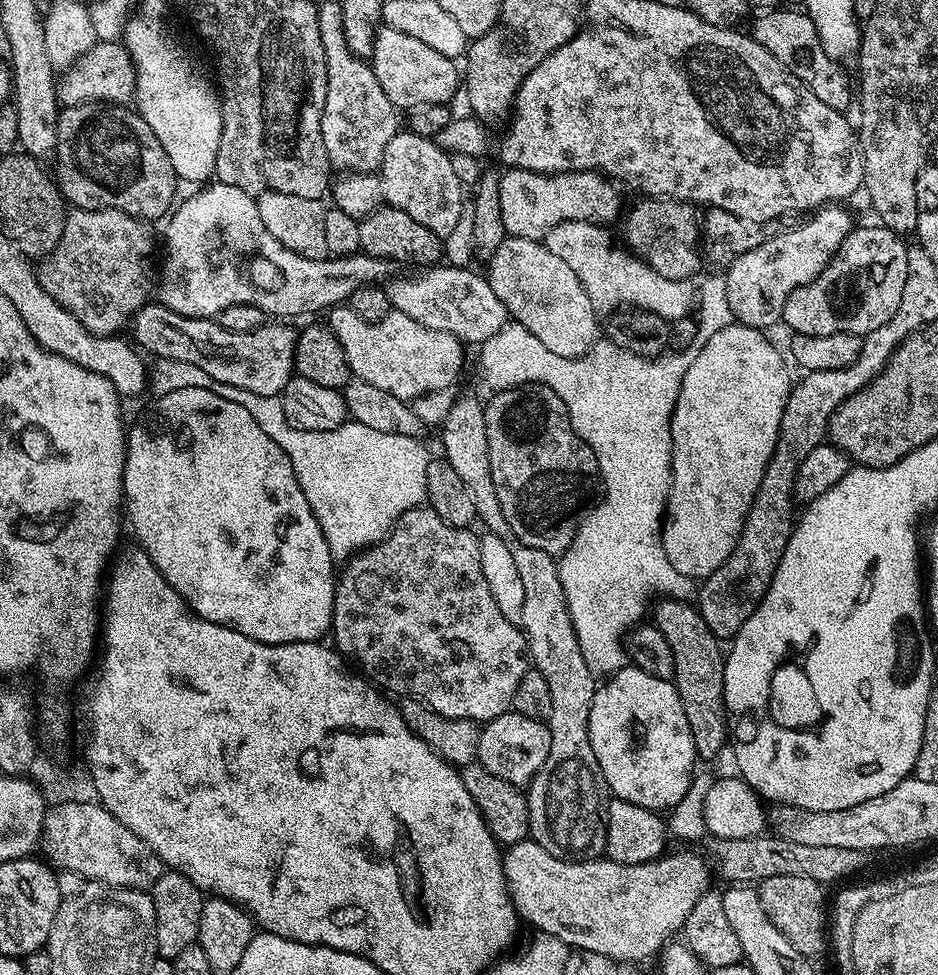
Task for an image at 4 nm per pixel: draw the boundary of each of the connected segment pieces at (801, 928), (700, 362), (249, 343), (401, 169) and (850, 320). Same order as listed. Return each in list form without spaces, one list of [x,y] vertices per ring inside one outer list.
[[[778,874],[774,878],[761,880],[758,885],[762,910],[766,910],[772,925],[792,943],[794,950],[798,950],[798,954],[809,958],[822,955],[824,948],[826,952],[826,925],[829,923],[830,916],[826,911],[826,902],[824,906],[824,888],[825,885],[819,880],[794,878],[794,874]]]
[[[739,322],[719,330],[691,363],[673,406],[672,488],[663,521],[663,542],[670,566],[689,578],[714,574],[726,562],[738,542],[744,518],[776,449],[782,410],[792,392],[794,376],[788,373],[786,356],[784,361],[783,354],[764,336],[767,335],[761,329]]]
[[[149,302],[136,313],[130,324],[130,332],[136,335],[135,343],[152,358],[174,358],[178,362],[190,362],[206,370],[210,378],[238,386],[238,390],[250,390],[250,394],[279,397],[286,382],[294,375],[296,363],[297,329],[287,328],[284,322],[265,322],[258,330],[247,334],[234,334],[212,318],[199,320],[182,314],[174,314],[159,302]]]
[[[407,130],[397,131],[396,136],[390,138],[390,146],[386,146],[378,175],[387,207],[410,214],[414,222],[422,222],[426,230],[441,238],[448,236],[450,230],[458,226],[458,218],[466,210],[466,188],[454,175],[452,156],[440,149],[435,139]]]
[[[875,226],[876,228],[860,228],[853,227],[851,234],[842,242],[842,246],[838,246],[838,250],[834,254],[832,261],[826,266],[826,270],[822,270],[822,274],[818,274],[818,278],[814,278],[806,286],[802,286],[798,290],[794,290],[790,294],[790,298],[786,298],[786,306],[780,315],[783,327],[789,328],[789,333],[797,336],[817,336],[818,334],[838,334],[839,332],[849,332],[858,337],[865,337],[869,332],[878,330],[878,326],[886,326],[886,322],[890,322],[890,318],[894,318],[894,310],[898,310],[898,302],[902,302],[902,290],[906,290],[906,254],[909,245],[899,235],[892,232],[891,229],[883,226]]]

